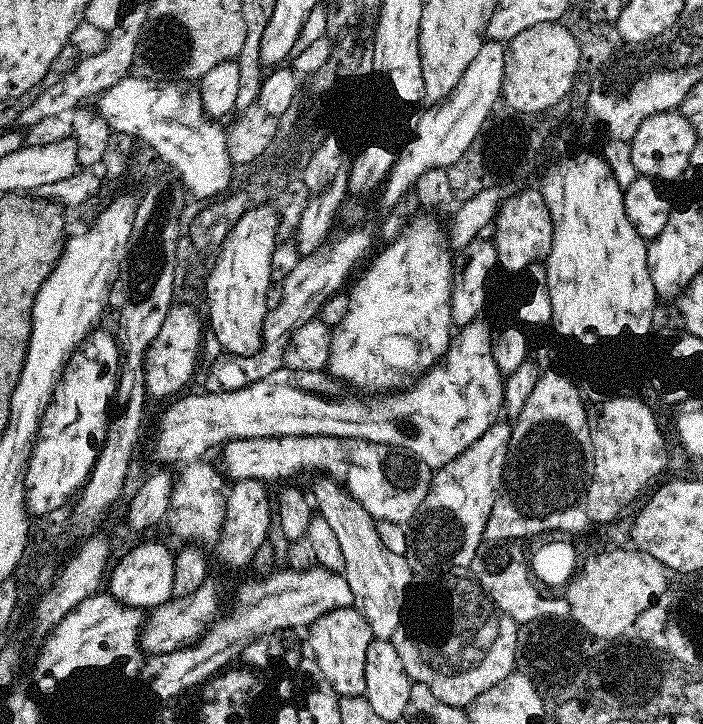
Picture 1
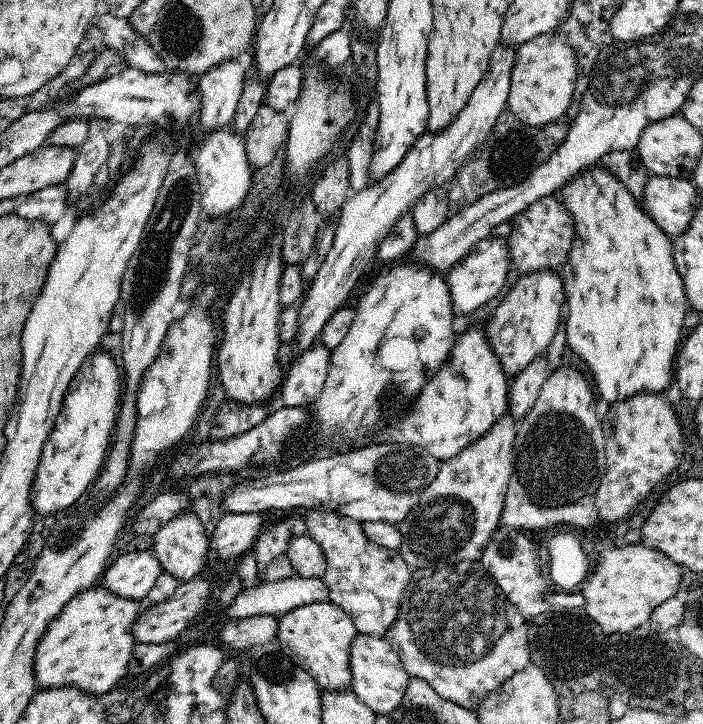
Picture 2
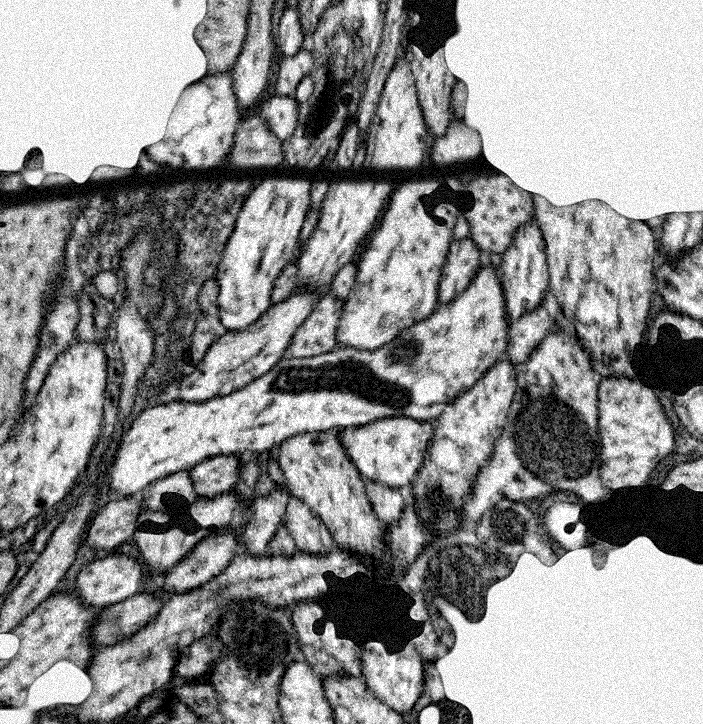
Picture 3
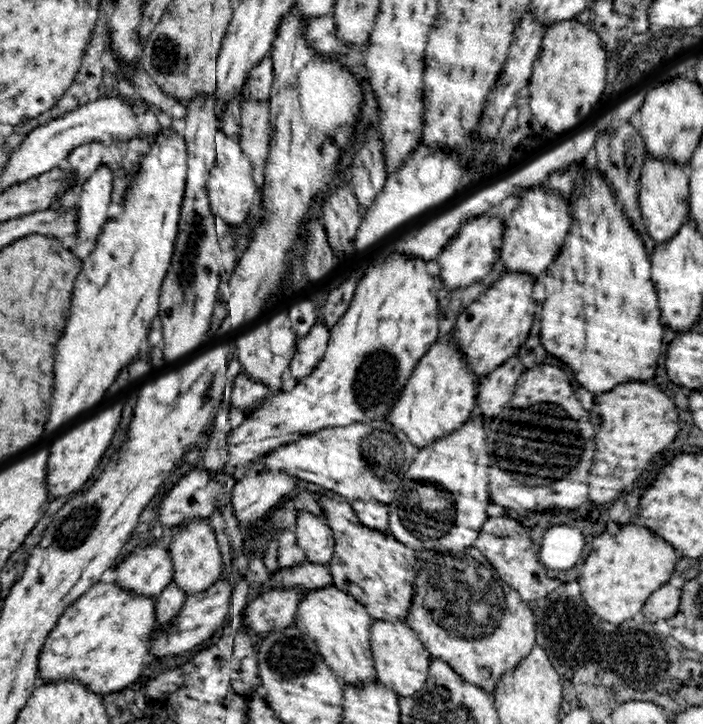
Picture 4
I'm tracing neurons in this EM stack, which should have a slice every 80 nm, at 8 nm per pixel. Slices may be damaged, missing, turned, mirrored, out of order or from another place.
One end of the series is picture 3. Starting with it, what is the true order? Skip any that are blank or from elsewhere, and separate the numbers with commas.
3, 1, 2, 4

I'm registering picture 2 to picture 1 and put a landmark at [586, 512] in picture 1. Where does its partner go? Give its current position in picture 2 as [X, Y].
[596, 506]

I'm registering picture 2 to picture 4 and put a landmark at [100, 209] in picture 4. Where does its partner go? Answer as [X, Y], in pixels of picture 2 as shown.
[80, 191]

